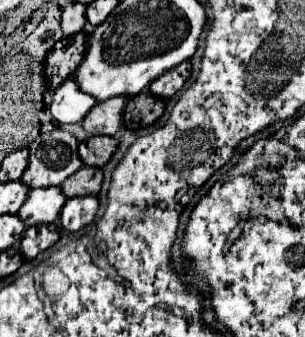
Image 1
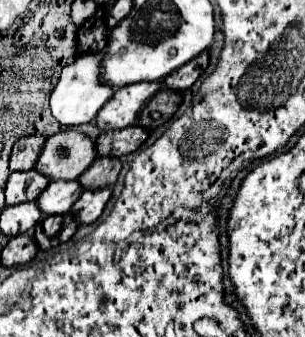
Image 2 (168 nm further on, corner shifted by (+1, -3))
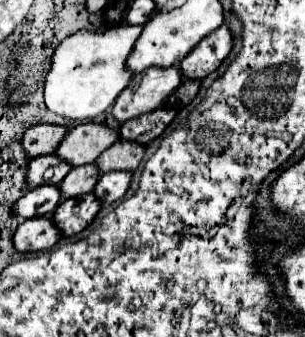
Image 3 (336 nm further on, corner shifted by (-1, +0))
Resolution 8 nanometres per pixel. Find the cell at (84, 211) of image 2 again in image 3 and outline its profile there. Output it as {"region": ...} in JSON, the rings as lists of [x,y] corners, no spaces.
{"region":[[[110,172],[110,174],[104,174],[96,188],[94,188],[94,196],[100,200],[100,202],[116,202],[124,196],[124,192],[128,190],[128,184],[130,184],[130,178],[132,178],[132,172]]]}

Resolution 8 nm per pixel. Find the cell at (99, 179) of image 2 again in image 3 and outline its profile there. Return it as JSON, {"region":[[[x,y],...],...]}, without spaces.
{"region":[[[118,140],[98,156],[96,166],[100,174],[114,172],[114,170],[136,170],[142,156],[144,156],[144,146]]]}

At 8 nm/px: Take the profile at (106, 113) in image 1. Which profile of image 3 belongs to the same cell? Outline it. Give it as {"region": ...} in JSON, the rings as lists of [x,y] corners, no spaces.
{"region":[[[176,66],[170,68],[148,68],[132,76],[130,86],[116,98],[112,116],[122,124],[136,116],[148,114],[162,106],[162,102],[178,88],[182,74]]]}

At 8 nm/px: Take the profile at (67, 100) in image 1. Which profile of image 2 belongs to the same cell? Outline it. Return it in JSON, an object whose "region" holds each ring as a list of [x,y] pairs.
{"region":[[[104,51],[100,53],[80,53],[74,57],[70,65],[66,65],[60,73],[58,85],[54,87],[50,95],[50,109],[58,123],[62,125],[82,125],[96,119],[98,111],[104,107],[104,103],[114,95],[114,89],[102,83],[102,59]]]}

